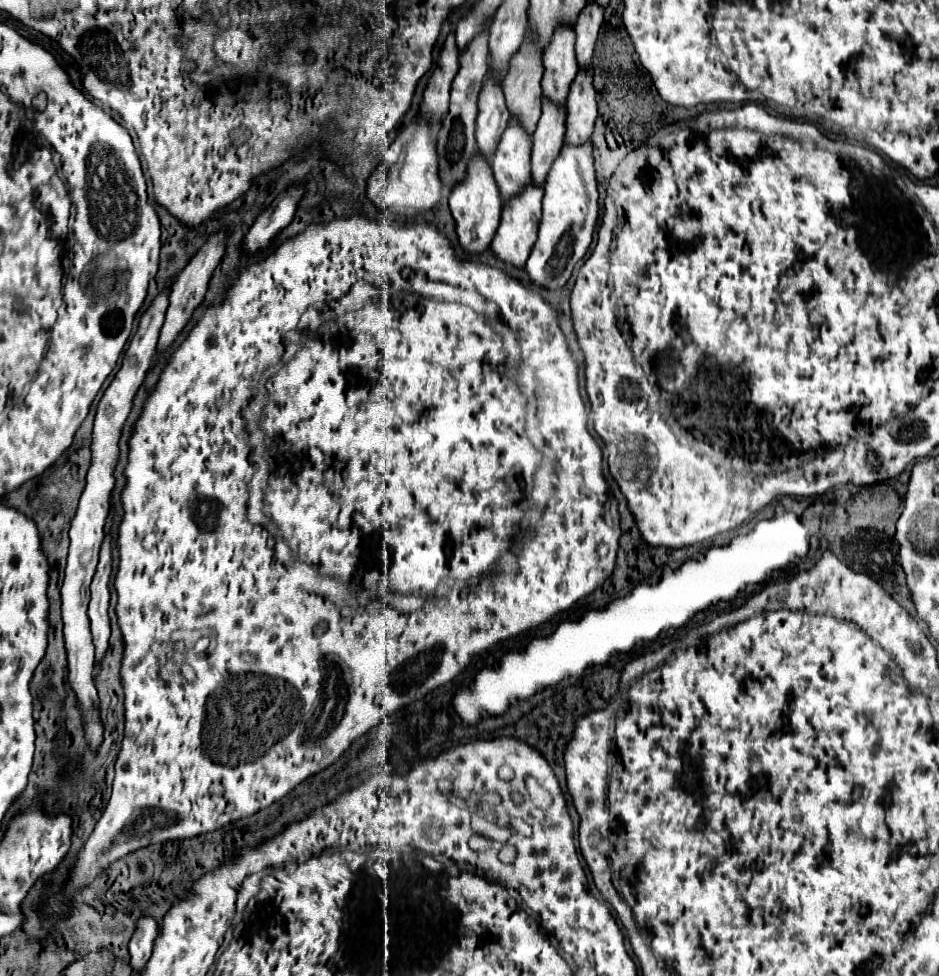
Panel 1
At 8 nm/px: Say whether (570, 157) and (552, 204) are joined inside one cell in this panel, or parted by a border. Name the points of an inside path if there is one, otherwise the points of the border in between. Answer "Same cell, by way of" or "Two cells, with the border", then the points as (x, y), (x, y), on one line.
Same cell, by way of (554, 180)

